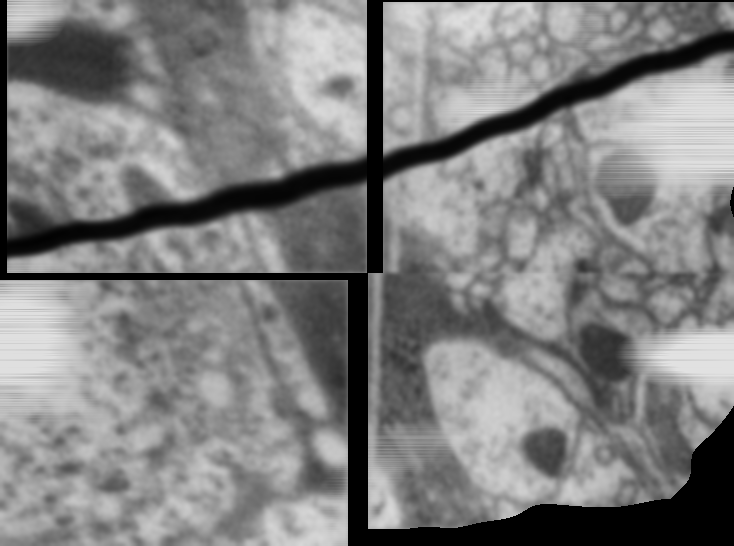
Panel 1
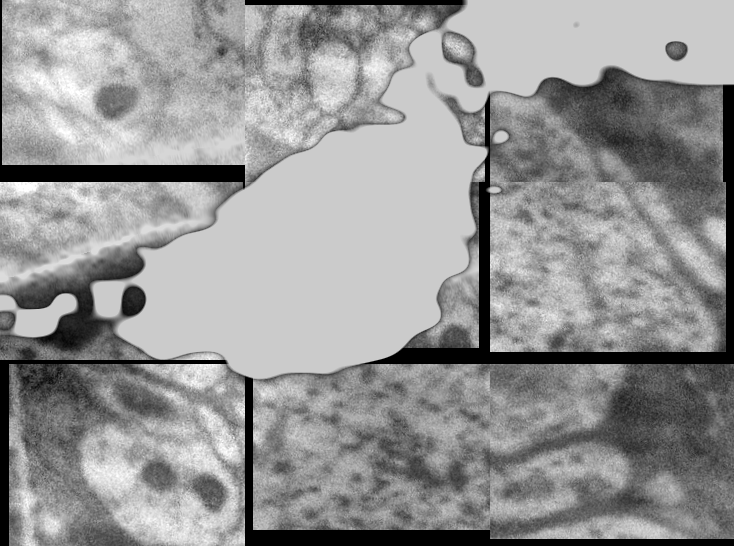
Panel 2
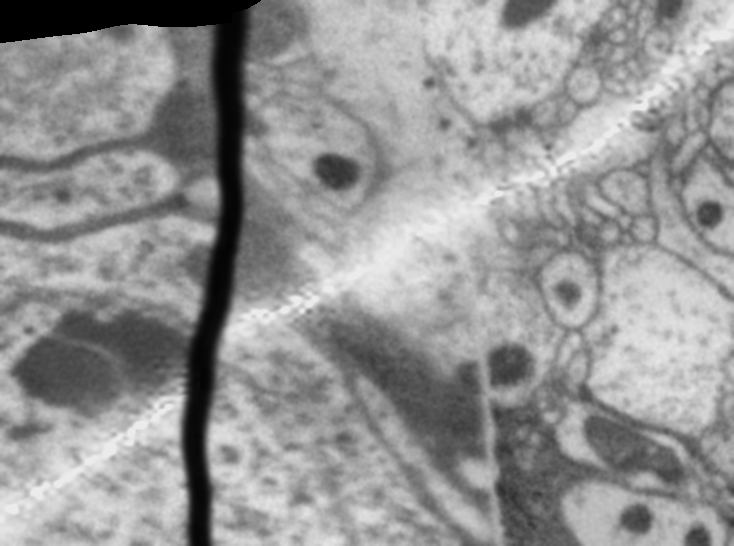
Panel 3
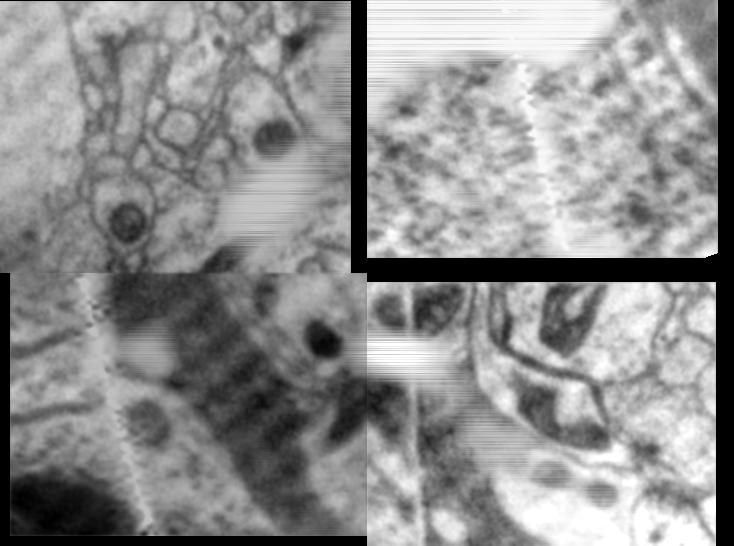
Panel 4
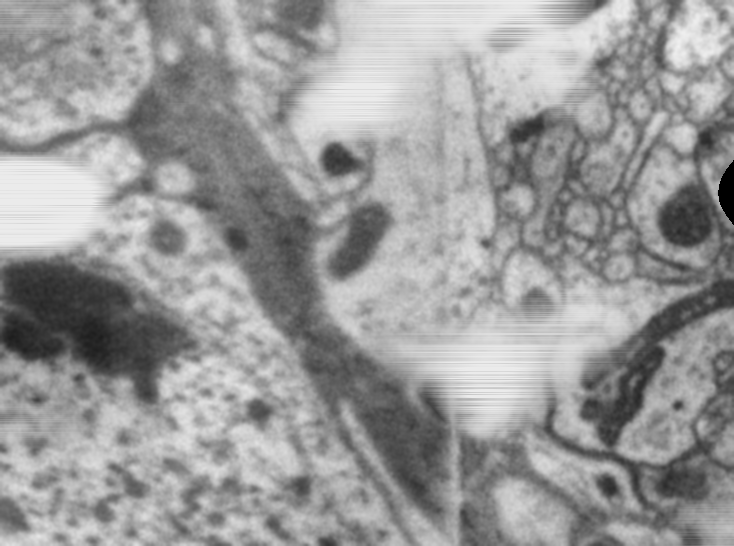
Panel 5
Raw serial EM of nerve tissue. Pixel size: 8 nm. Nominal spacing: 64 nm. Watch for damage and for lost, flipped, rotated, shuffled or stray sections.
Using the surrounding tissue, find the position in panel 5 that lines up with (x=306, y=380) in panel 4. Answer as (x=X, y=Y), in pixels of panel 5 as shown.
(x=325, y=199)

